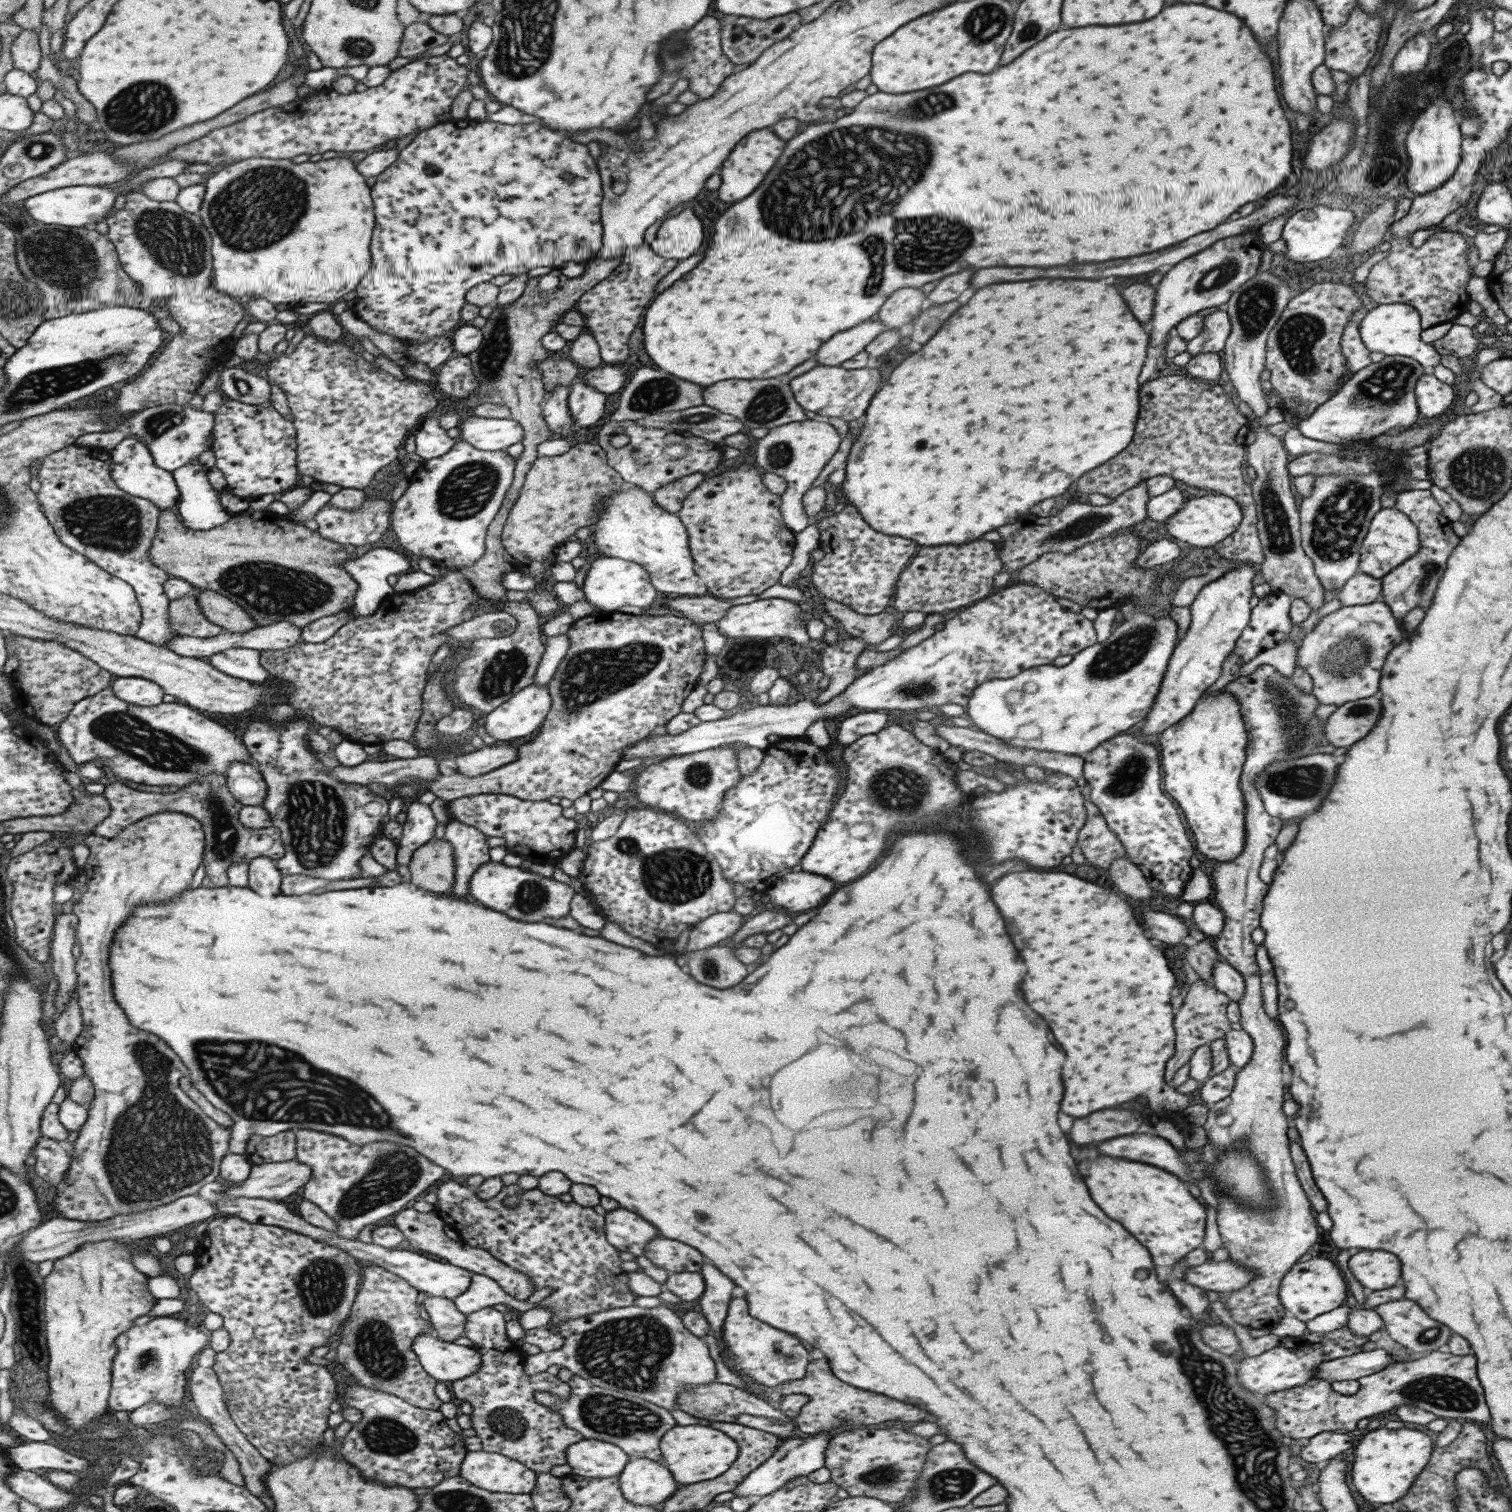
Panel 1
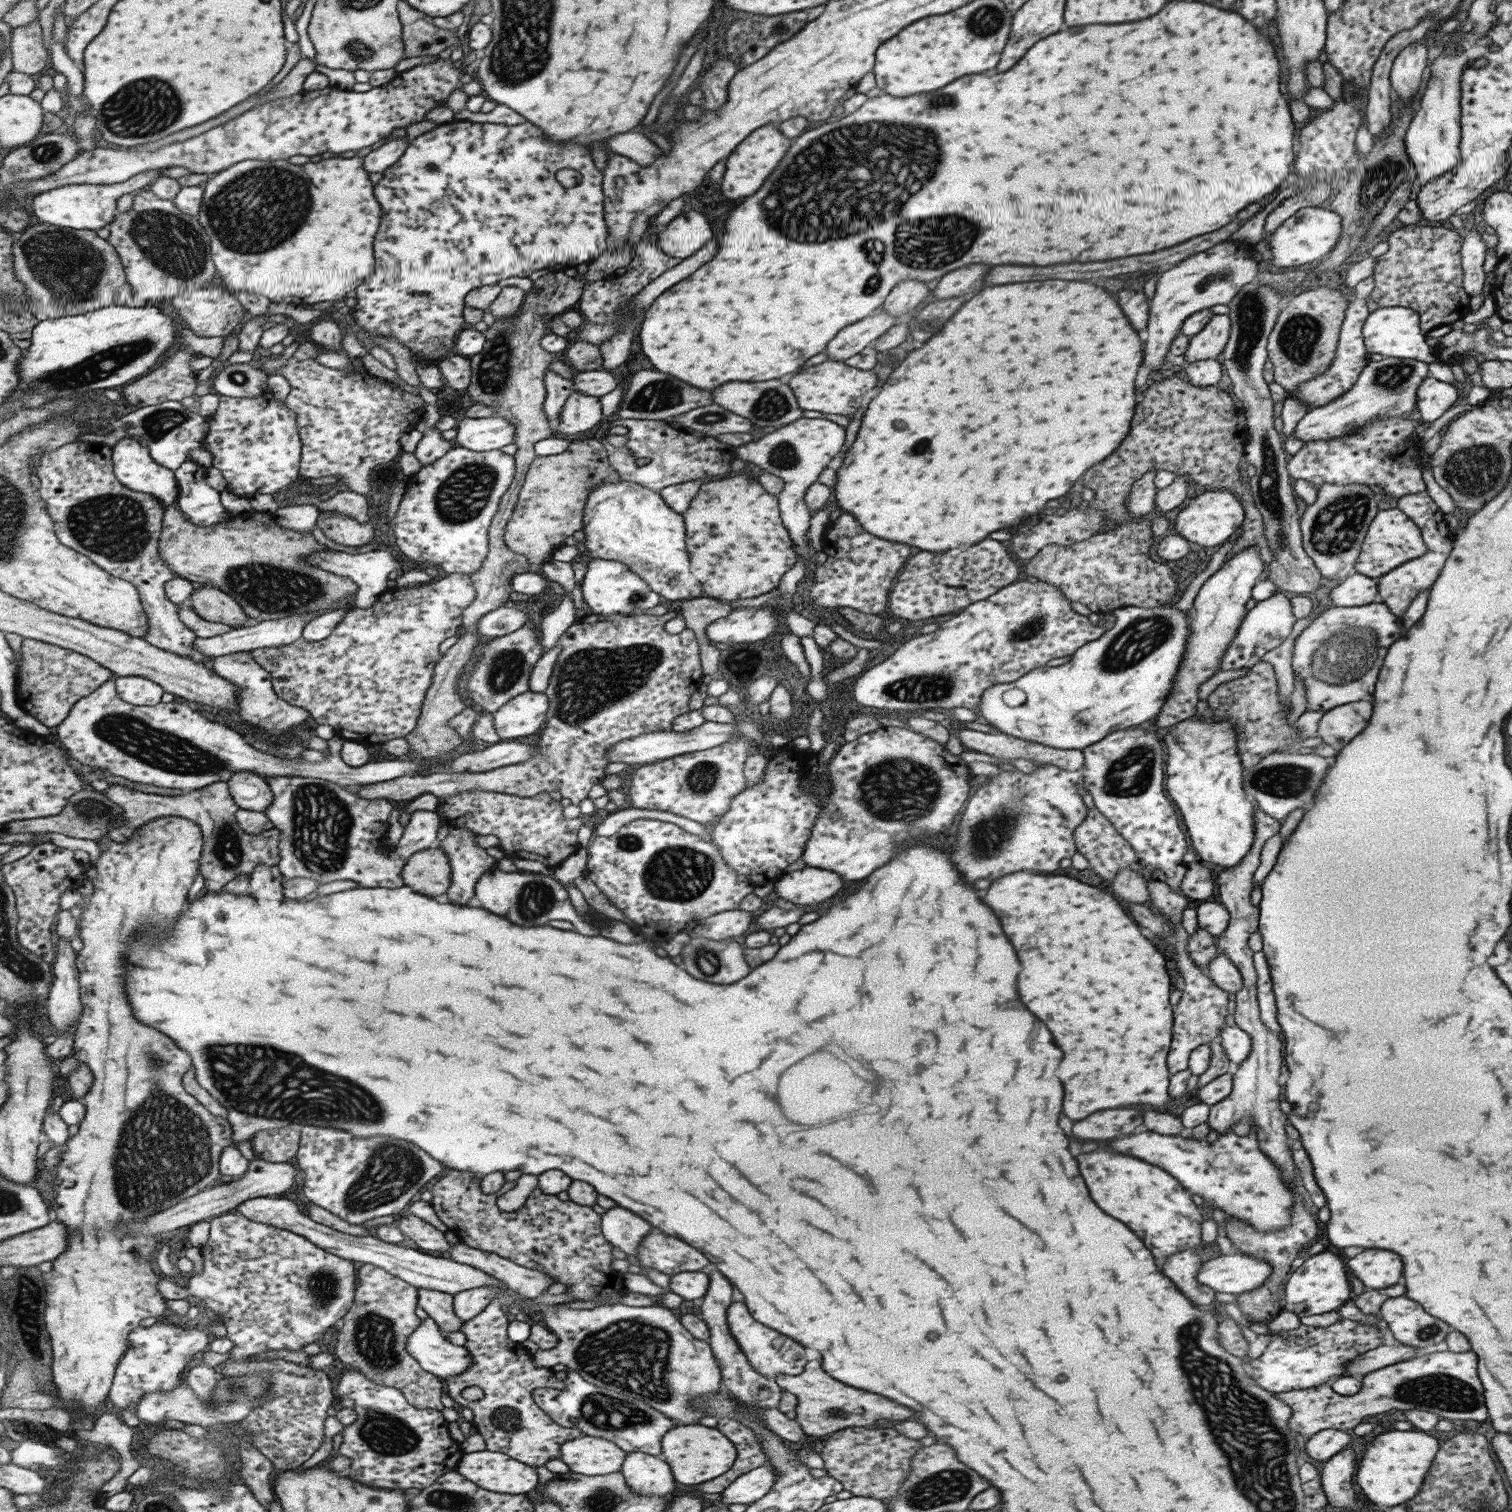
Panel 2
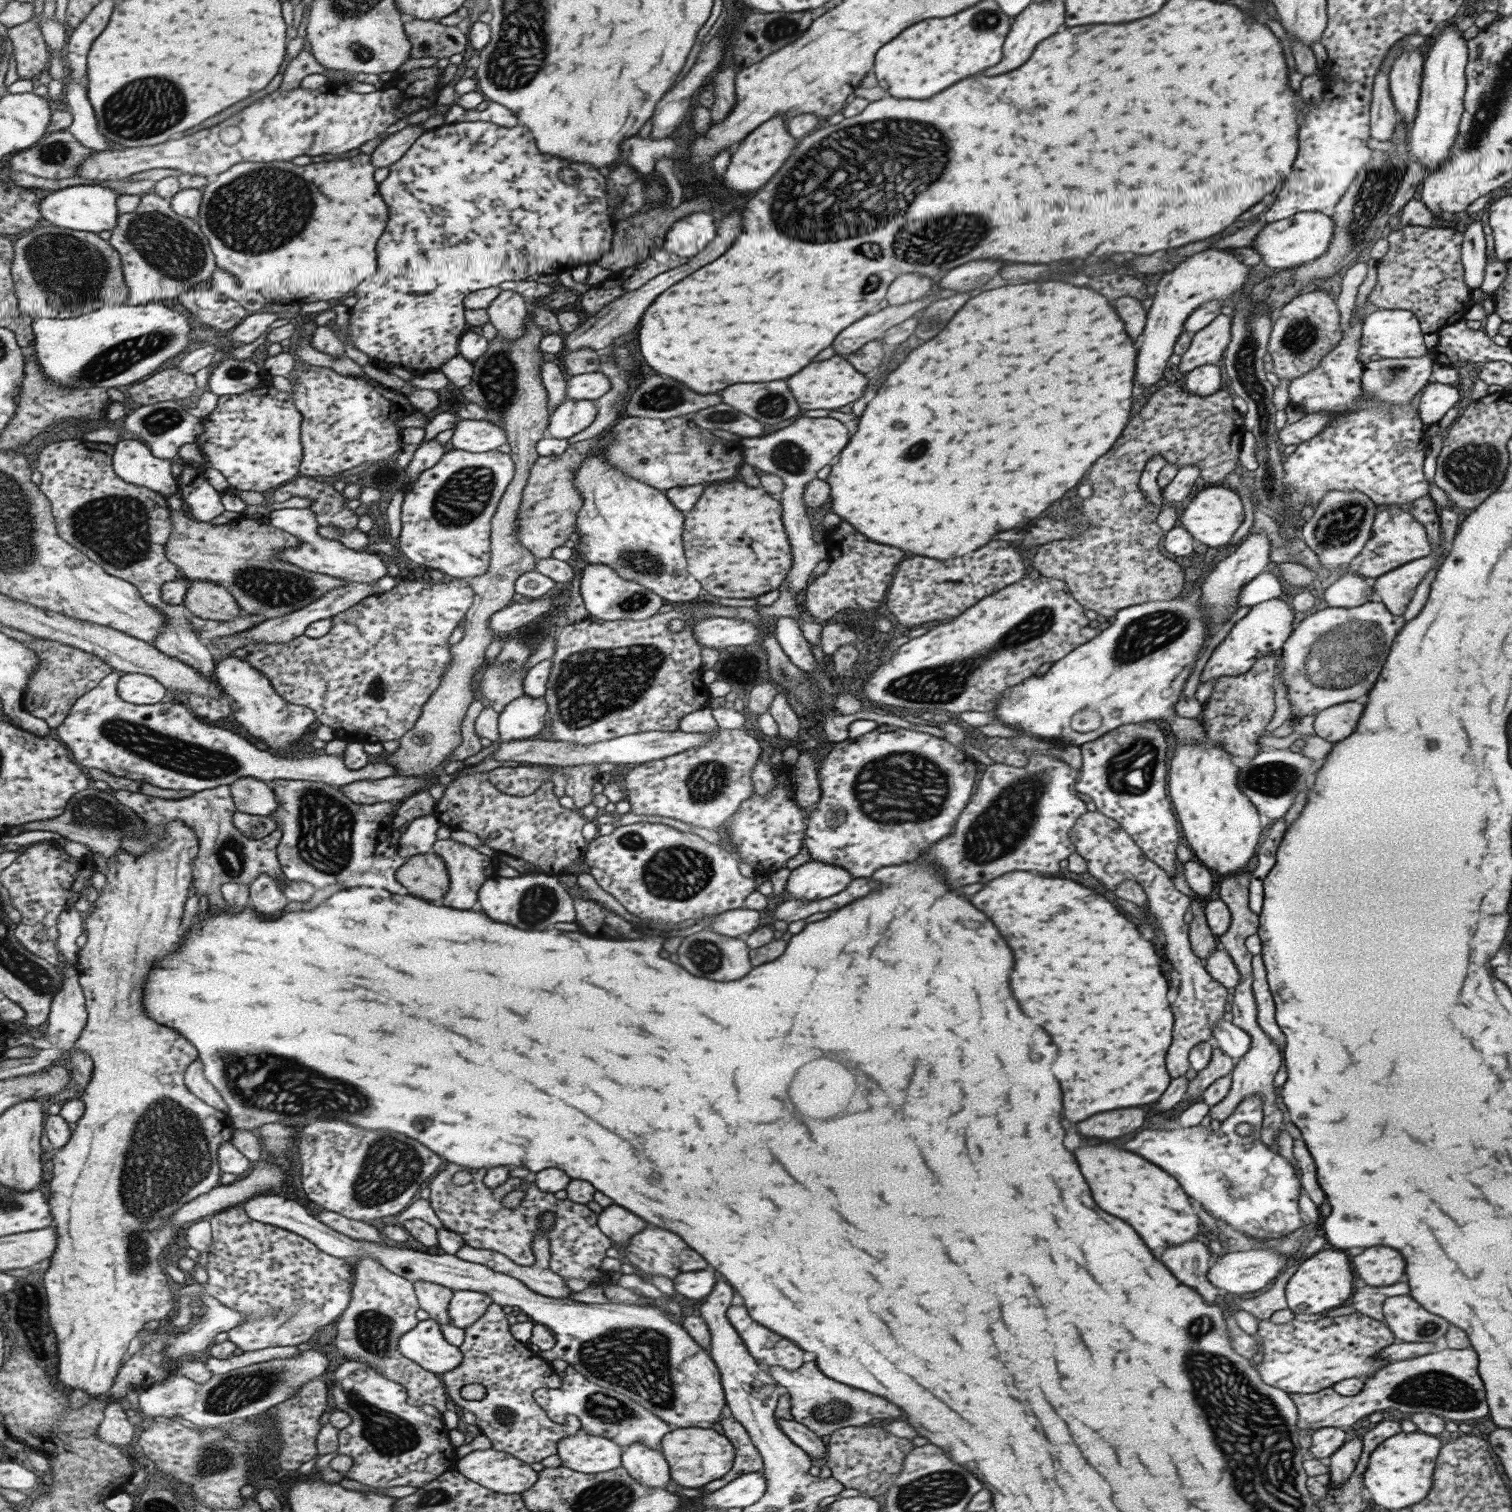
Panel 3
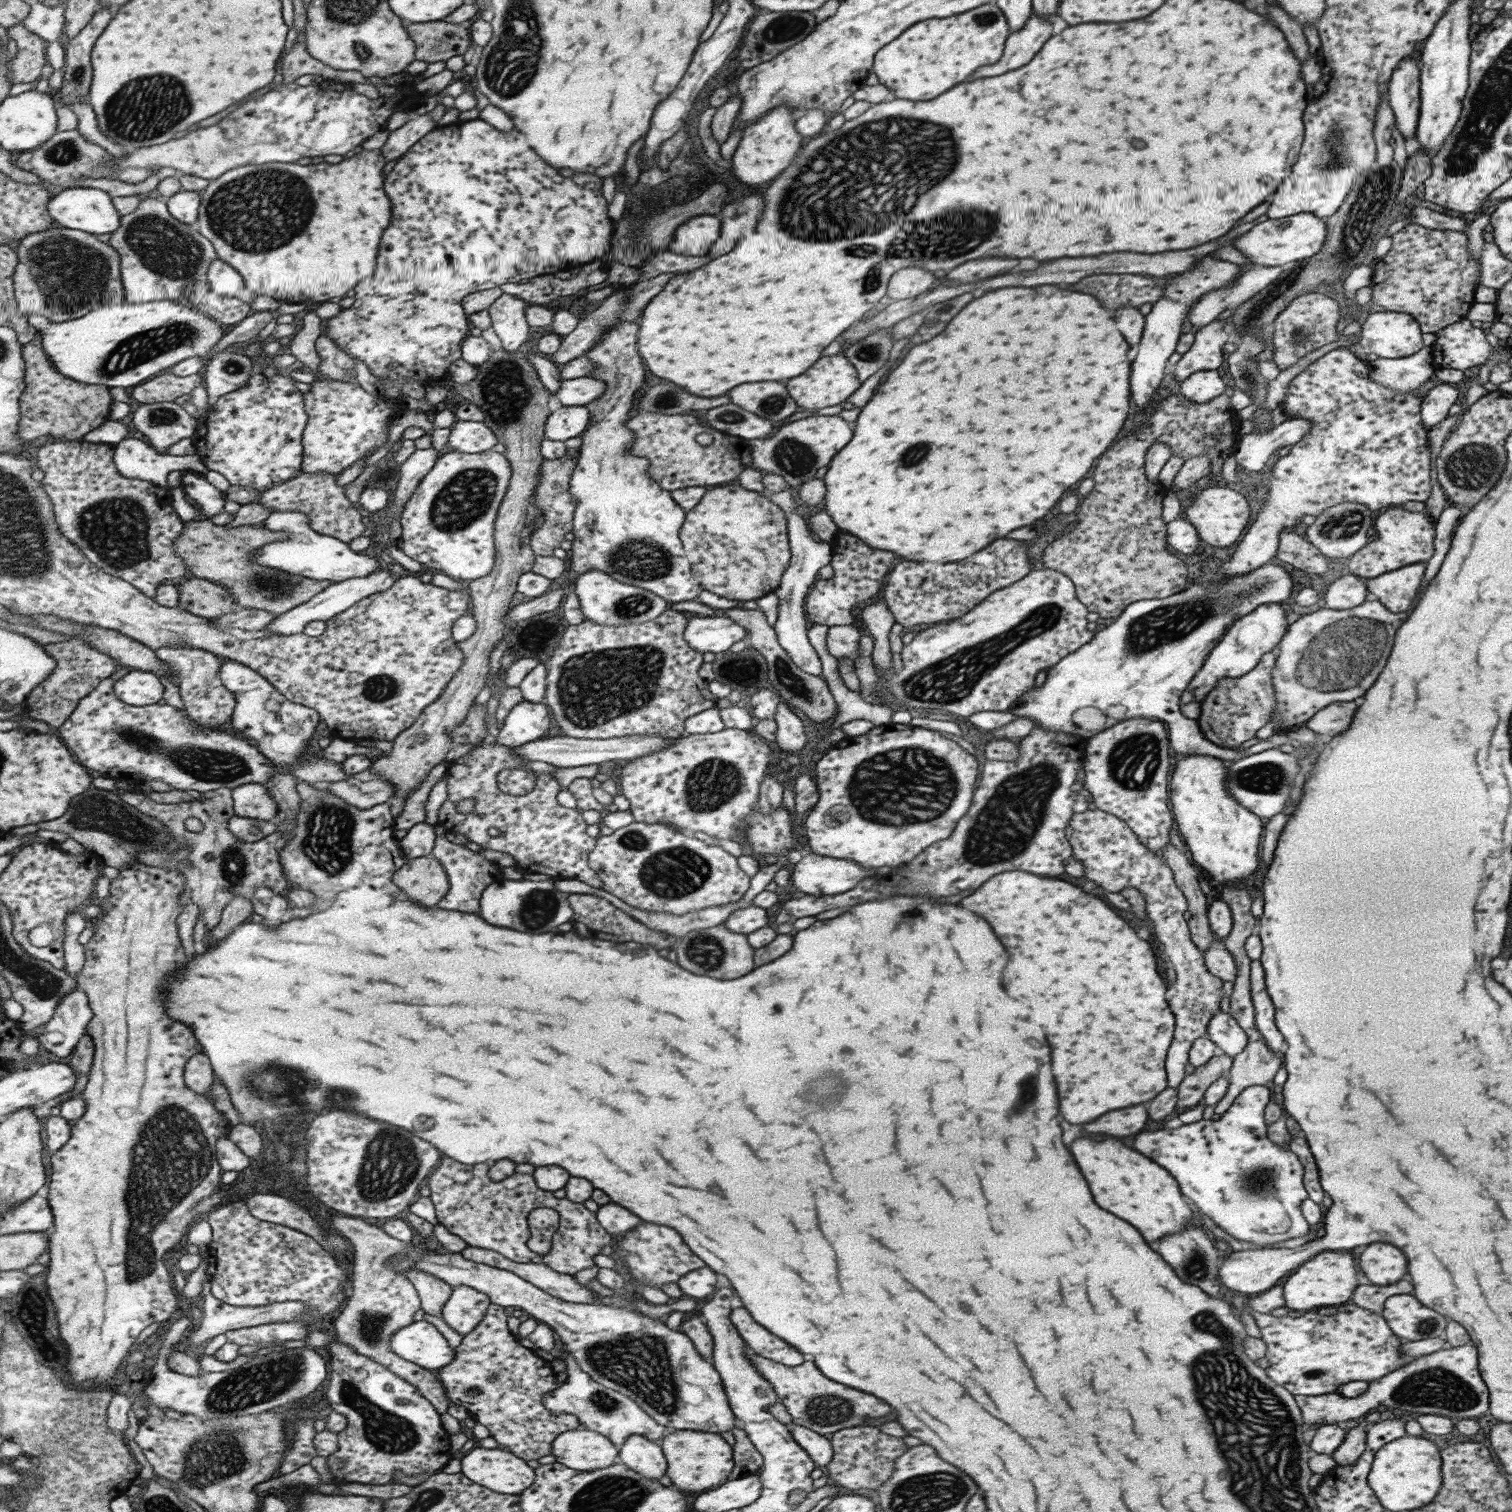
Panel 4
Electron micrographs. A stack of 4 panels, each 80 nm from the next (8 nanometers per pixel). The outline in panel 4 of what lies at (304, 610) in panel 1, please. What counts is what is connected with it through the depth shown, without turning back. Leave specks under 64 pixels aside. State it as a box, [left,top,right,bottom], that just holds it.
[175,518,334,616]

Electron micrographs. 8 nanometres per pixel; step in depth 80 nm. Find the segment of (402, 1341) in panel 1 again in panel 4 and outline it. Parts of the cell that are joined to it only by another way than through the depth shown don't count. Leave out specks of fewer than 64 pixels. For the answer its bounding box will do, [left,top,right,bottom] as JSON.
[330,1213,451,1414]

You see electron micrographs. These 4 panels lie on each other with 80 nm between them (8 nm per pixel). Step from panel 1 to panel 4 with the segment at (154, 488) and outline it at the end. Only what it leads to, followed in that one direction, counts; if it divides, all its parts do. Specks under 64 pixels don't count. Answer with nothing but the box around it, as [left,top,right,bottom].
[114,438,210,488]

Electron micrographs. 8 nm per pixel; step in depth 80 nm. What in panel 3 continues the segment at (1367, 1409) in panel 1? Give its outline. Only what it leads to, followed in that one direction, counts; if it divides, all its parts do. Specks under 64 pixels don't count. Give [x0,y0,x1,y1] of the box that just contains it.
[1291,1348,1488,1430]

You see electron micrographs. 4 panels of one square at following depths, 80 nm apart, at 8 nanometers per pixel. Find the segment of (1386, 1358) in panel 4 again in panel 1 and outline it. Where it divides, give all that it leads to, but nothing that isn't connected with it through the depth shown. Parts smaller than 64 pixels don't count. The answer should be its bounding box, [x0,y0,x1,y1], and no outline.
[1236,1326,1368,1395]

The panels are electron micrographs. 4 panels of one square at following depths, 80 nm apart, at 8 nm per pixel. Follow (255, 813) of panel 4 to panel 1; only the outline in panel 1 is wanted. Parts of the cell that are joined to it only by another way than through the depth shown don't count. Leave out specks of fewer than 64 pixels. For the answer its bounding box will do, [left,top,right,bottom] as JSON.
[226,761,269,806]

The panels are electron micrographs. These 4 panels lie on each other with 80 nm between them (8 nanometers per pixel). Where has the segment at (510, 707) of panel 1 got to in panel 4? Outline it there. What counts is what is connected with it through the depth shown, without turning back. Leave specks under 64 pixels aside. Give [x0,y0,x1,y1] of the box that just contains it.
[495,700,549,747]

